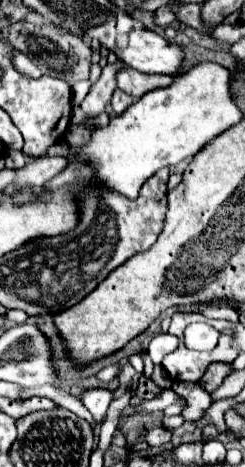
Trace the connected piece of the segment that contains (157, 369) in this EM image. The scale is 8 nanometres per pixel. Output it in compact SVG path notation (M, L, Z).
M161 365L154 366L154 372L151 379L162 389L170 389L173 384L173 380L166 375L166 372Z

